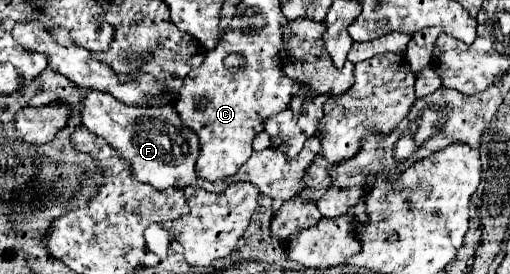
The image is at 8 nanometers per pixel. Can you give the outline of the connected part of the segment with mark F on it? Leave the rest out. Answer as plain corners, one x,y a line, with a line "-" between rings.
84,90
84,98
78,102
78,112
82,124
92,134
104,138
124,158
124,162
132,166
132,174
136,174
136,180
140,182
152,184
158,190
198,186
208,192
220,192
228,186
228,180
206,182
196,176
196,134
184,126
180,114
170,104
160,108
126,106
124,102
108,94
100,94
98,90

